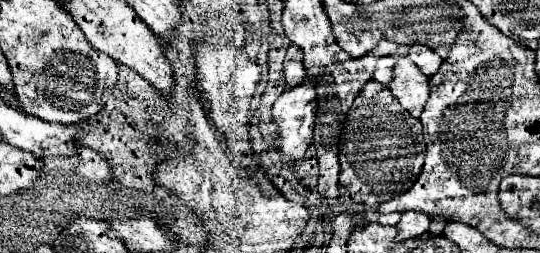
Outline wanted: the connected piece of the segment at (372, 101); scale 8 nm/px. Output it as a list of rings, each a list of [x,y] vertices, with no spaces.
[[[368,82],[348,110],[340,142],[340,184],[350,192],[350,198],[374,206],[404,194],[418,180],[424,156],[426,144],[422,142],[420,120],[402,110],[386,86]]]

